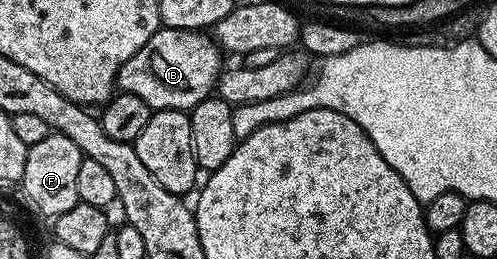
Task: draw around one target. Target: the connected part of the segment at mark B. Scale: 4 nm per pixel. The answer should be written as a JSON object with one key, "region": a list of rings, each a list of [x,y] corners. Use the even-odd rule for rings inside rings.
{"region":[[[162,27],[161,30],[153,34],[151,41],[147,41],[147,45],[143,45],[143,49],[139,49],[139,53],[135,53],[135,57],[131,57],[131,61],[122,65],[117,74],[117,87],[121,91],[135,93],[135,97],[147,101],[147,105],[154,111],[188,113],[195,105],[199,105],[199,101],[210,98],[223,70],[221,58],[223,58],[223,52],[212,34],[205,31],[180,31]]]}

